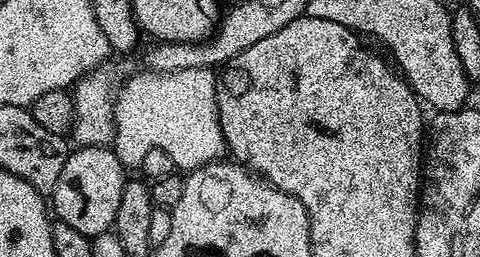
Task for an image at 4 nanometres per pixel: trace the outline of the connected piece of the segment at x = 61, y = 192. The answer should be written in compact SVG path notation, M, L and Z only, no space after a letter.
M83 145L67 152L60 179L52 194L52 213L55 218L80 235L93 239L101 233L111 232L114 228L116 211L120 207L120 195L128 180L127 170L116 159L113 148L104 145Z

